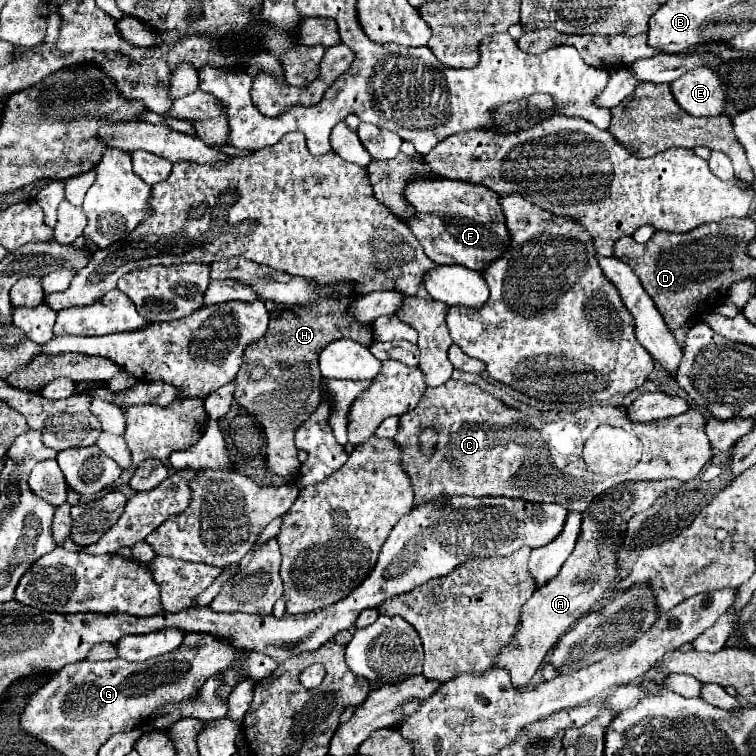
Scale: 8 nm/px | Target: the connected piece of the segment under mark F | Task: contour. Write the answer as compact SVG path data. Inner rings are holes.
M415 173L405 185L403 197L415 209L405 223L423 245L425 255L439 265L463 265L483 271L485 265L509 247L509 231L501 215L499 195L493 195L487 187Z

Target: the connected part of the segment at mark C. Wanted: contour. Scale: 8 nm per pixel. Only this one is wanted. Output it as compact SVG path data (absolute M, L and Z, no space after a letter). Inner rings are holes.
M449 381L449 383L443 383L441 387L435 387L435 389L427 389L421 403L399 417L399 433L395 435L393 443L401 449L401 467L403 471L409 475L411 479L411 485L413 485L413 493L415 493L415 503L413 507L419 507L423 503L429 503L429 501L445 501L449 497L455 497L455 495L471 495L471 497L521 497L521 499L527 499L527 501L535 501L535 503L557 503L561 507L565 507L567 511L583 511L585 507L589 507L589 503L605 489L617 485L617 483L623 483L623 481L653 481L653 479L681 479L681 481L689 481L689 479L695 479L699 475L699 471L715 457L715 451L711 449L711 443L705 435L705 423L707 419L701 415L701 411L697 409L689 409L687 413L683 415L677 415L677 417L667 417L667 419L659 419L659 421L647 421L647 423L637 423L637 421L631 421L629 415L627 415L627 409L625 407L619 407L619 405L595 405L595 407L579 407L579 409L567 409L567 411L549 411L547 413L547 419L543 419L543 429L535 429L527 423L527 417L515 409L509 409L505 407L499 399L495 399L493 395L481 391L477 385L471 385L471 383L459 383L459 381ZM423 429L435 429L437 435L439 435L439 443L437 443L437 451L433 453L433 457L425 457L417 451L417 439L421 435Z

